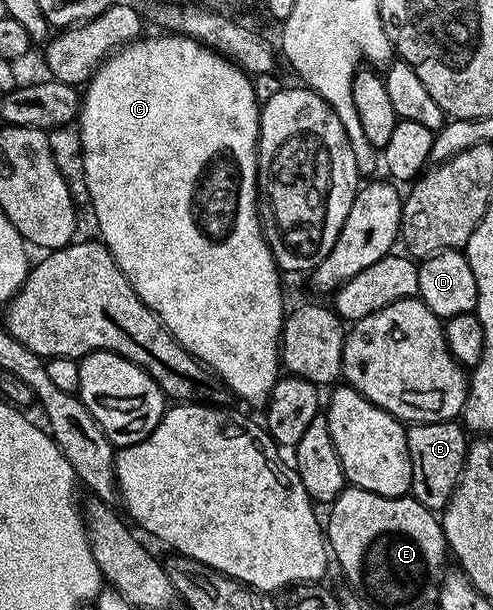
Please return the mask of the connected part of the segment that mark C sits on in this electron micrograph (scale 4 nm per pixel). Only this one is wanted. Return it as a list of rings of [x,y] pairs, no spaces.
[[[175,34],[163,35],[150,37],[147,35],[145,38],[133,40],[131,44],[123,44],[117,52],[107,56],[106,61],[95,70],[81,93],[76,129],[78,128],[78,140],[82,143],[82,176],[86,179],[86,192],[90,195],[90,204],[94,207],[94,216],[98,219],[98,228],[102,231],[102,236],[100,235],[101,243],[105,244],[107,250],[114,255],[114,260],[120,266],[122,273],[128,278],[128,282],[136,290],[136,294],[162,319],[163,324],[176,338],[176,342],[180,342],[180,346],[184,346],[184,350],[191,352],[207,369],[212,370],[213,375],[229,391],[231,388],[240,399],[247,400],[250,404],[262,406],[270,399],[270,392],[274,389],[274,383],[278,381],[280,375],[280,345],[282,343],[284,308],[281,308],[282,284],[278,281],[280,269],[277,262],[274,261],[272,250],[266,244],[266,237],[262,234],[262,221],[260,219],[260,201],[258,199],[258,118],[260,115],[260,100],[254,97],[254,88],[250,85],[250,82],[252,82],[251,77],[222,53],[206,47],[206,45],[194,40],[192,37]]]

